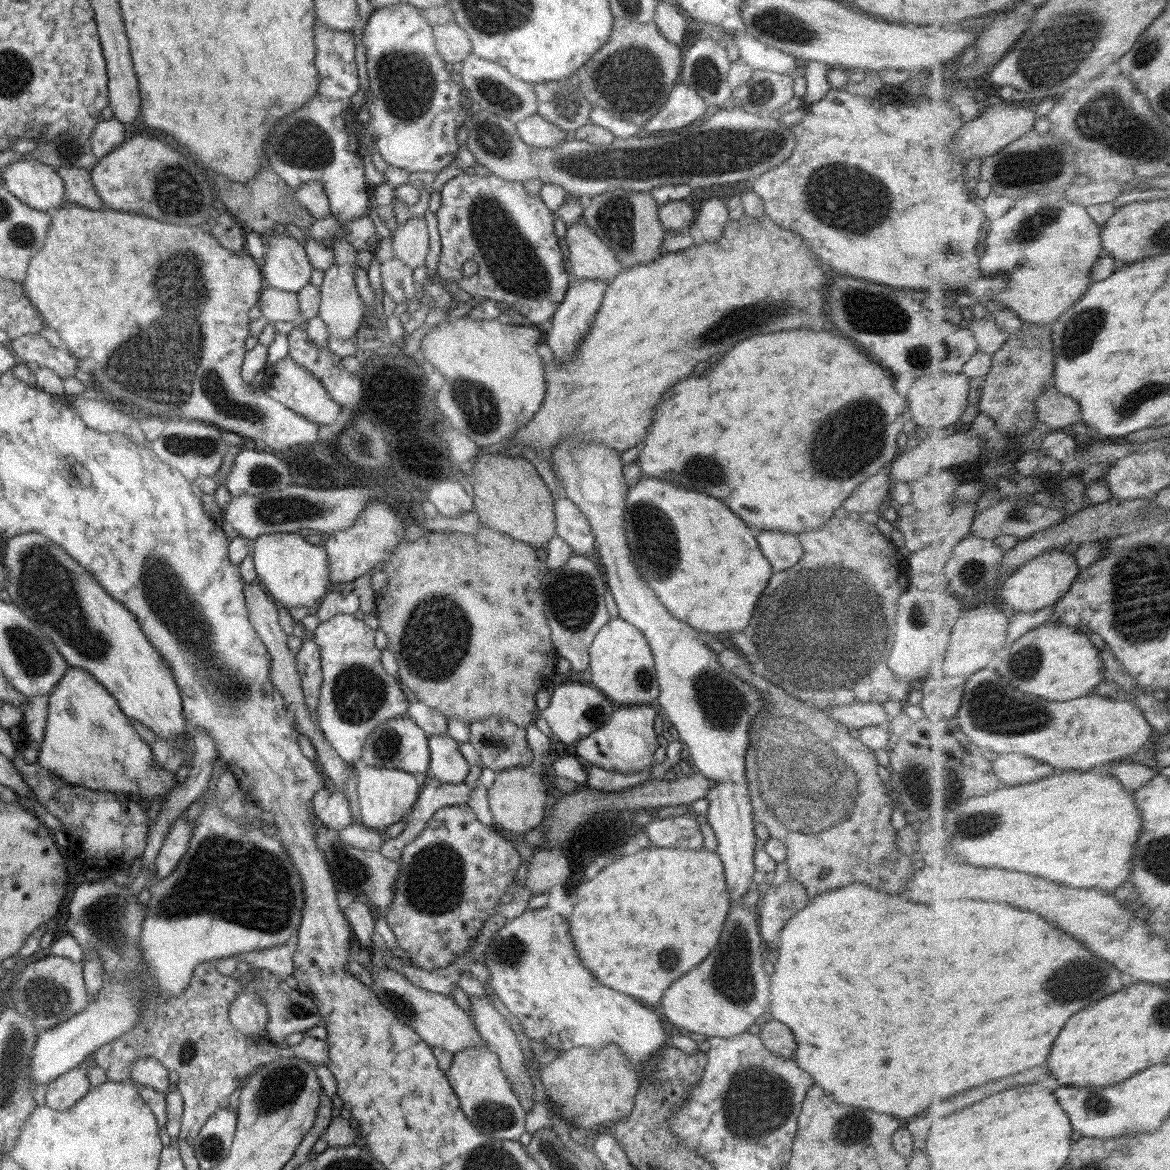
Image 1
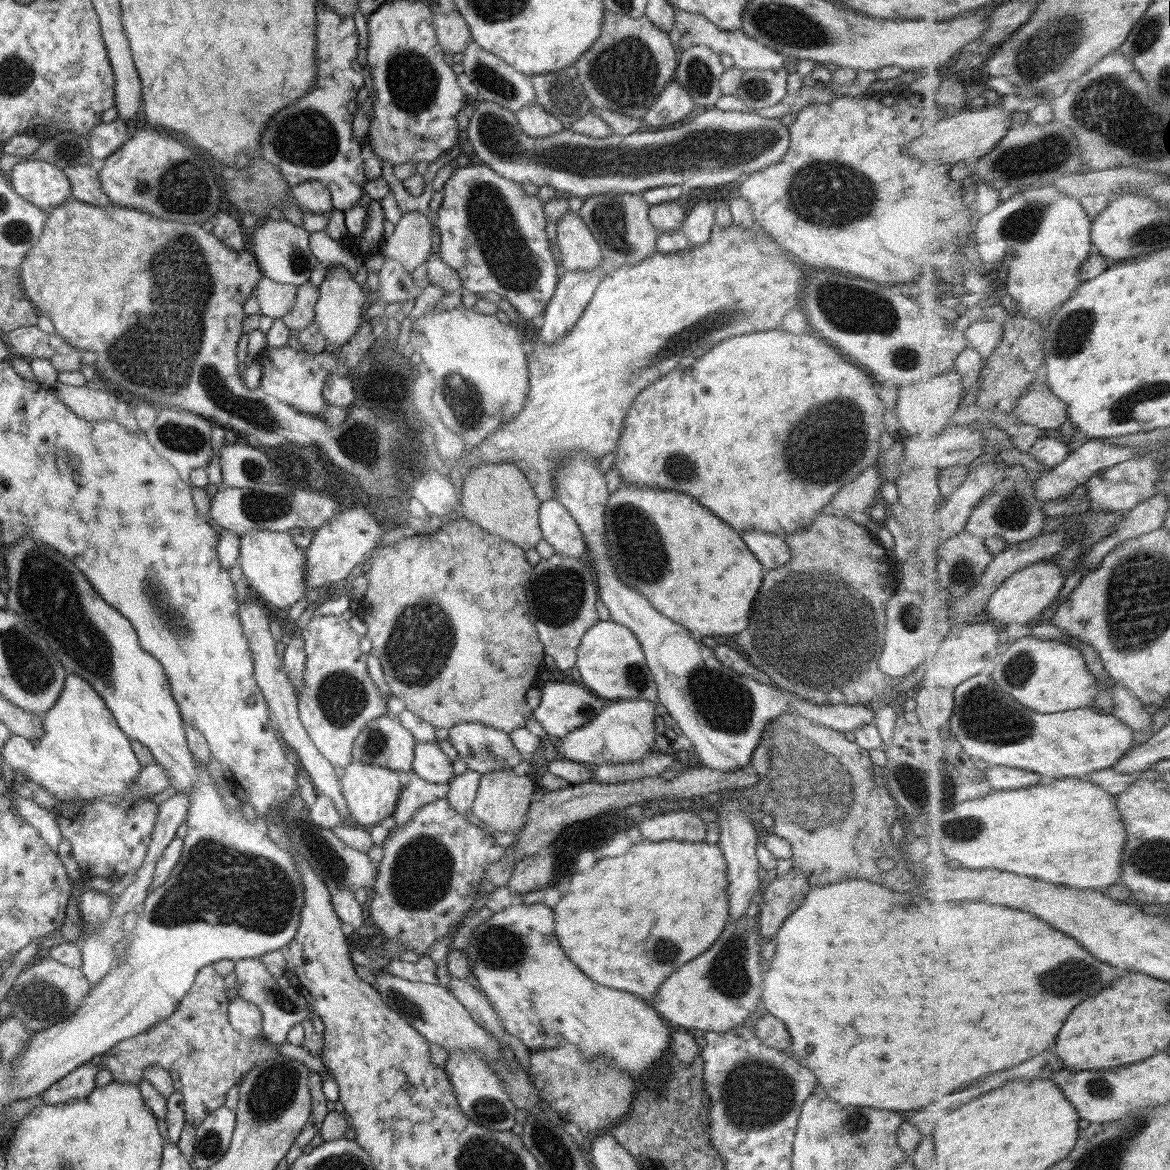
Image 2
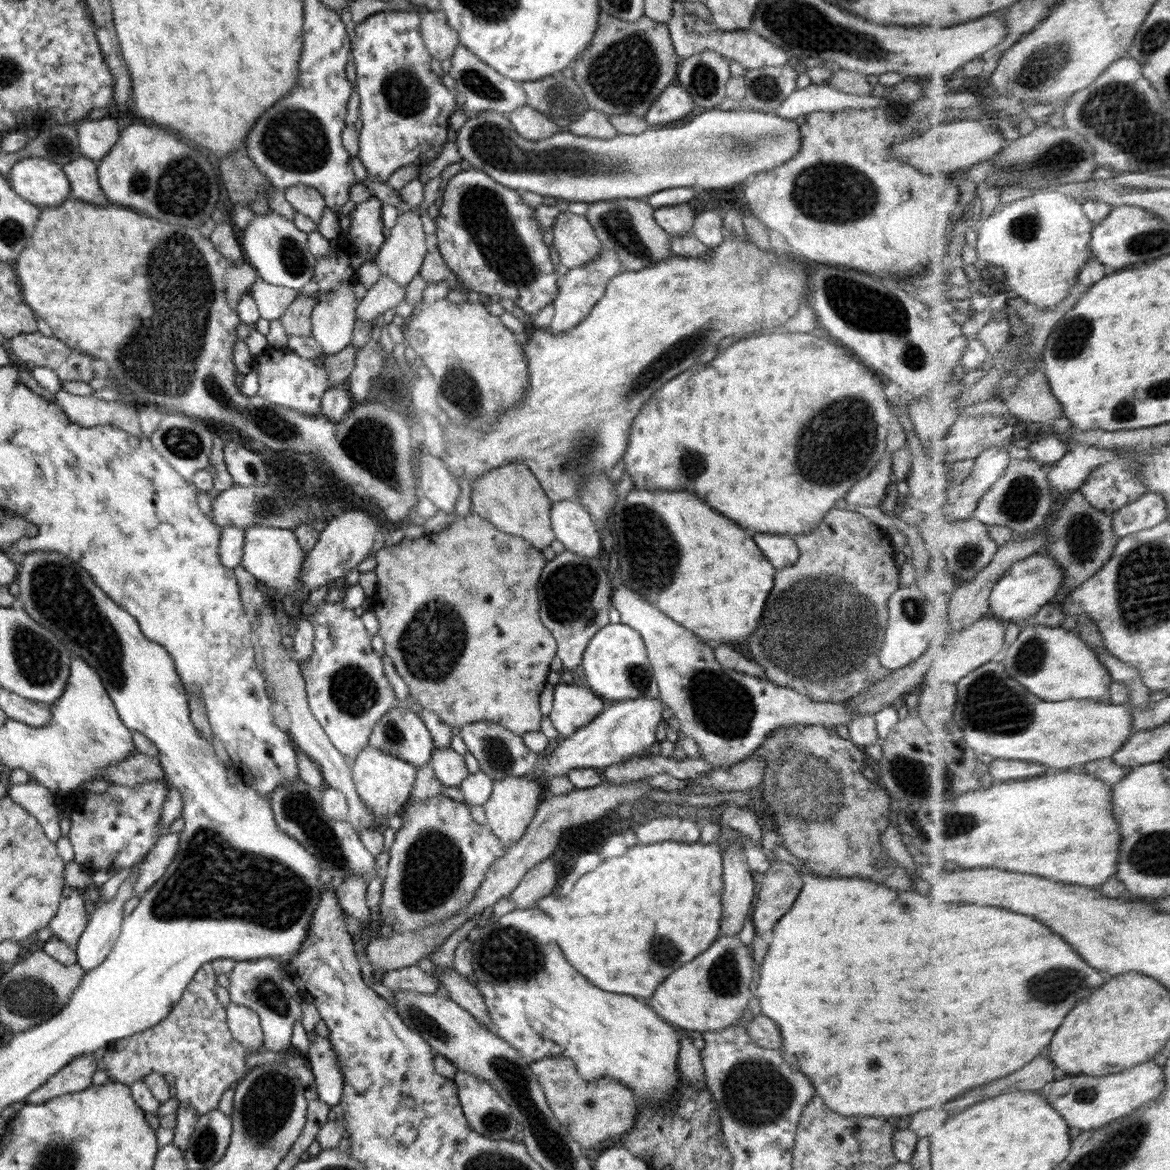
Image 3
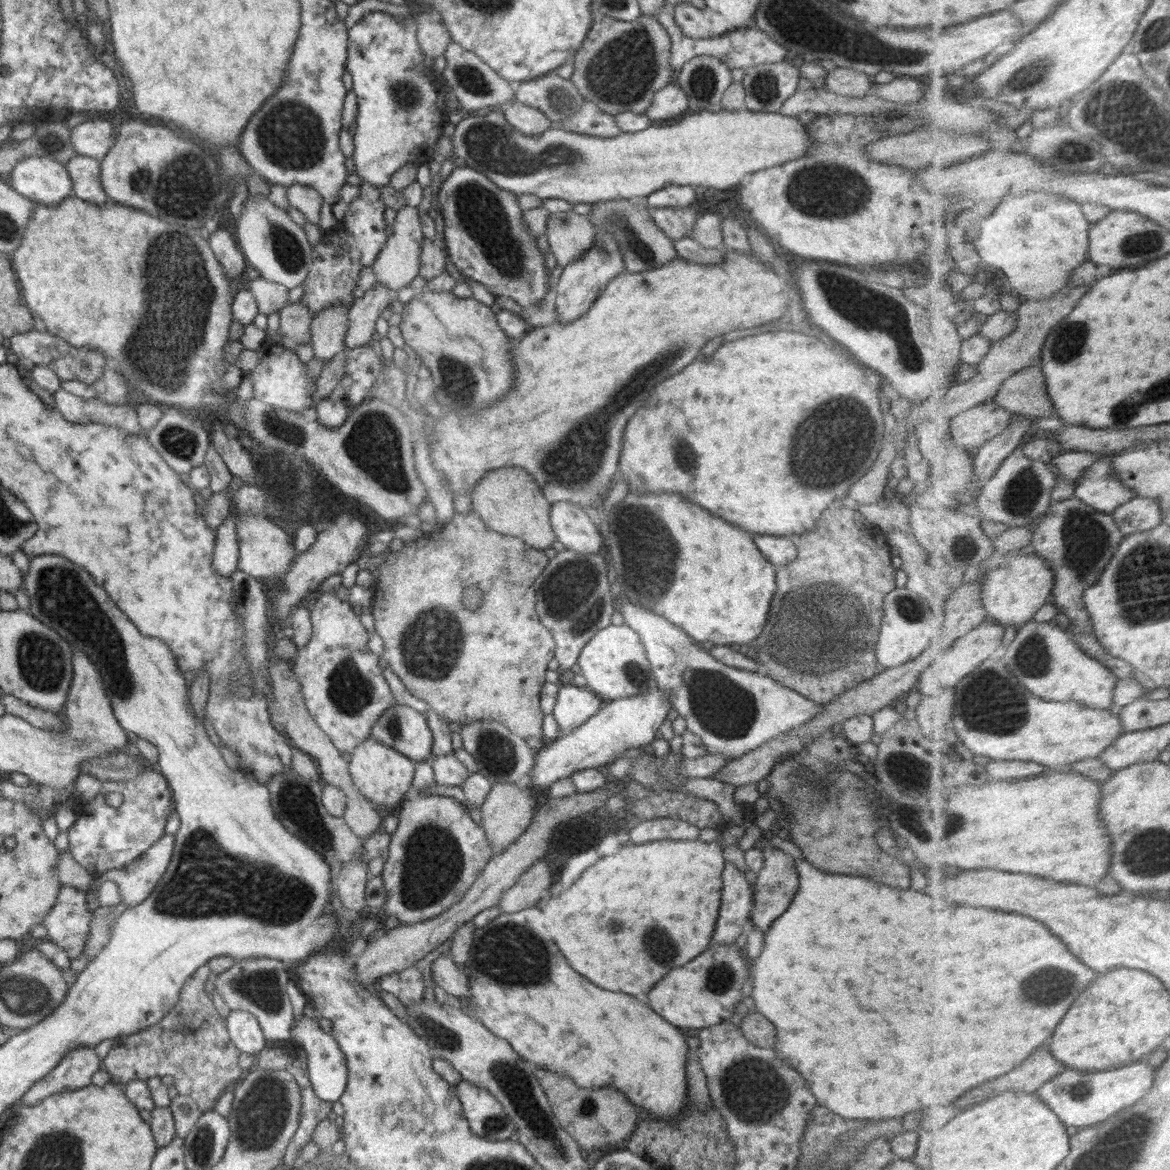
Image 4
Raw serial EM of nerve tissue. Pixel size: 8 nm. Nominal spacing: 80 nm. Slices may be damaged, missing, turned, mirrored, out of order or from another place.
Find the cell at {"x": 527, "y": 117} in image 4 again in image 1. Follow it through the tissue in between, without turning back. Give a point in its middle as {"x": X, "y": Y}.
{"x": 537, "y": 132}

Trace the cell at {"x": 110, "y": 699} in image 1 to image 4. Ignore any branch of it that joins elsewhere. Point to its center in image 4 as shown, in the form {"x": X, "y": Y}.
{"x": 52, "y": 758}

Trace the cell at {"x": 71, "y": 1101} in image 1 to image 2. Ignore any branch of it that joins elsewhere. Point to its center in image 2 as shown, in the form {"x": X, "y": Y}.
{"x": 80, "y": 1083}

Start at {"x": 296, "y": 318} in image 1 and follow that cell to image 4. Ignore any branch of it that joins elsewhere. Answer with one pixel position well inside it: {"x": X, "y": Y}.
{"x": 270, "y": 297}

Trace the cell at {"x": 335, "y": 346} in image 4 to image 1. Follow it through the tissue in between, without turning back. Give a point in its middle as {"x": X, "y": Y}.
{"x": 342, "y": 309}

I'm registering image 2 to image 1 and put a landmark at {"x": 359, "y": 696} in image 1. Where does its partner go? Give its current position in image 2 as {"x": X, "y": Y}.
{"x": 345, "y": 702}

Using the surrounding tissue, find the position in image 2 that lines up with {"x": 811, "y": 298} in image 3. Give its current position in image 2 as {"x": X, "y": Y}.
{"x": 796, "y": 298}

